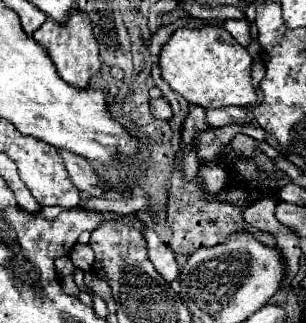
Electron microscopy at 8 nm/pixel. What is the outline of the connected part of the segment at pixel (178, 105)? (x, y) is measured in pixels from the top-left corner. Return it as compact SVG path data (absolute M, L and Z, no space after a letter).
M158 61L152 63L152 79L154 79L154 85L156 85L156 87L162 91L162 95L168 99L168 103L170 103L170 107L172 107L172 111L174 111L174 117L172 117L170 125L172 125L174 131L178 131L180 125L182 125L182 121L184 121L184 117L188 115L190 105L184 101L184 97L176 95L176 91L172 91L172 89L168 87L168 83L164 83L164 79L162 79L162 75L160 75L160 69L158 69Z

